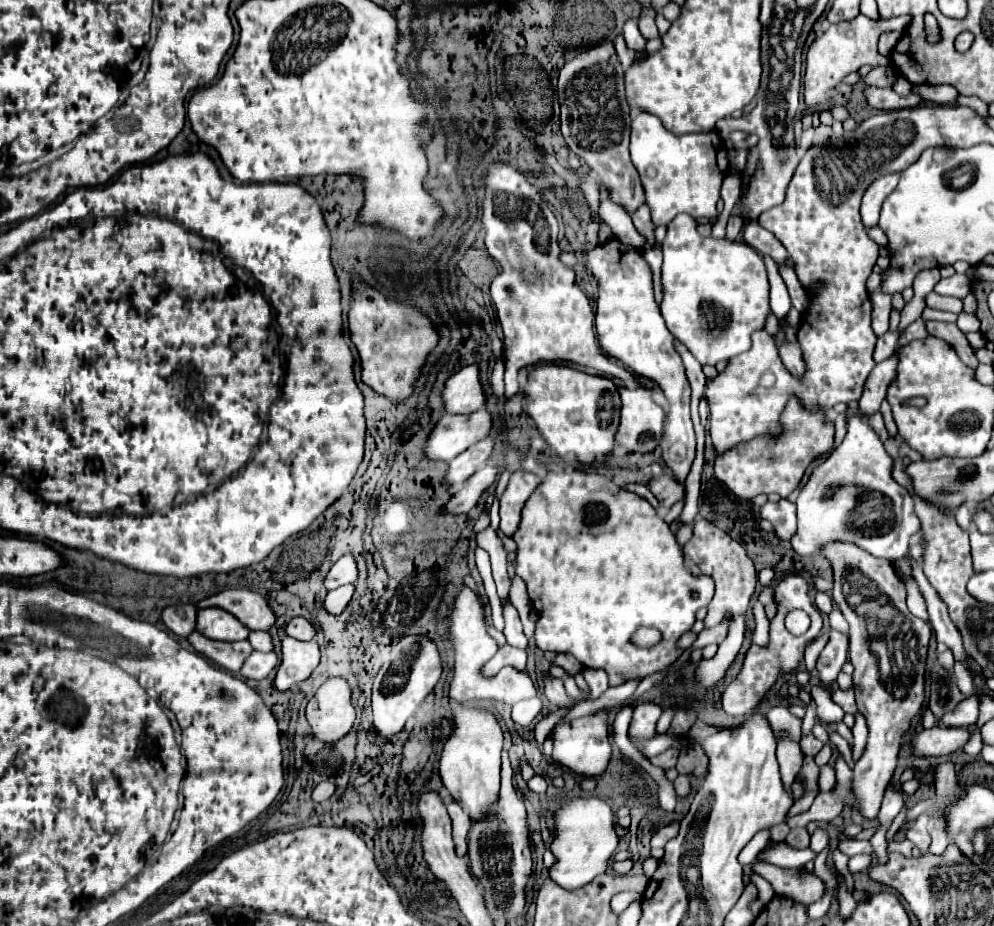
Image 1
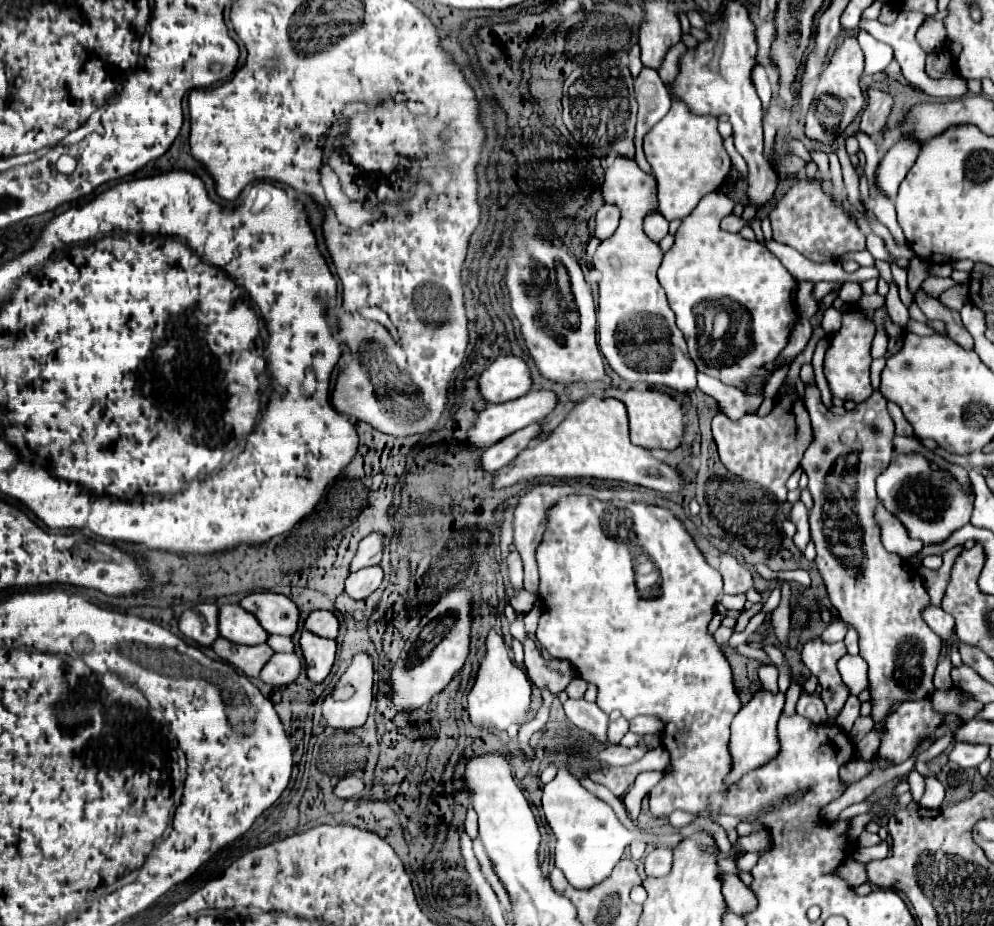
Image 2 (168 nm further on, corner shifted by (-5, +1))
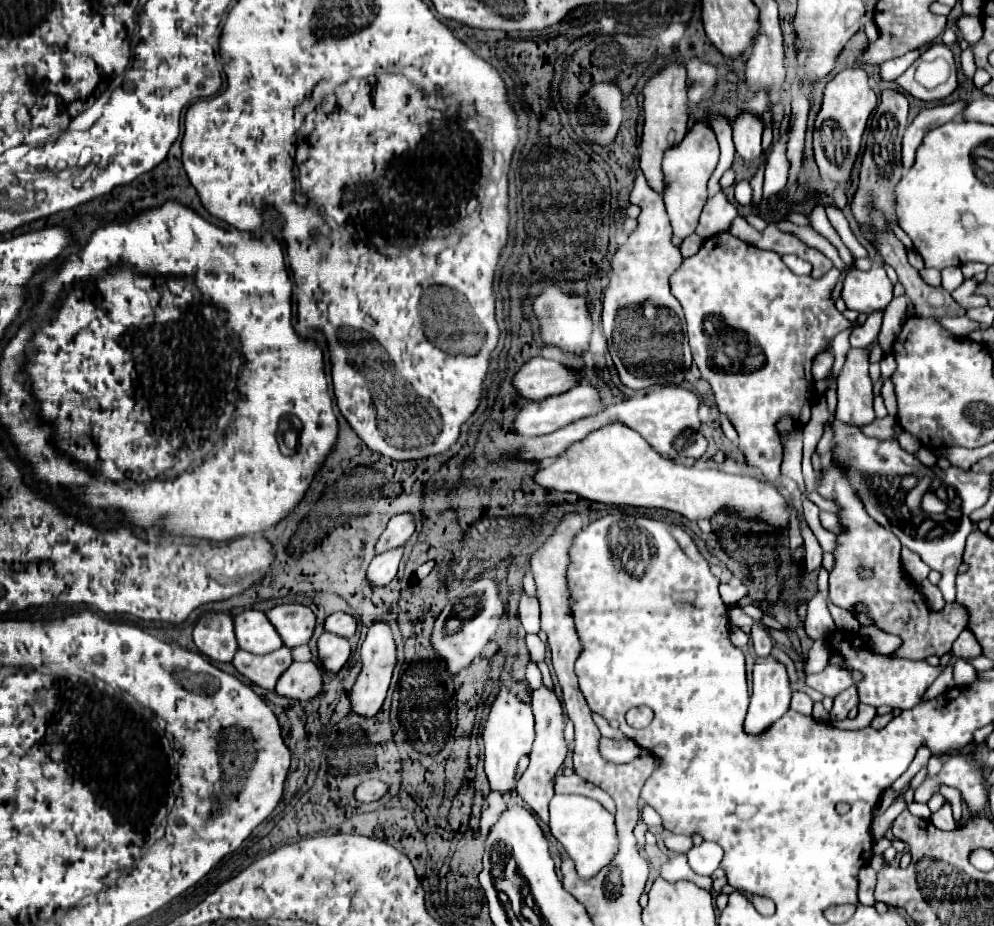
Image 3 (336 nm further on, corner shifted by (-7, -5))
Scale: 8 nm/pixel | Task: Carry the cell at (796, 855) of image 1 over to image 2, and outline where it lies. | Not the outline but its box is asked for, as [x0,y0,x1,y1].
[736,852,762,872]

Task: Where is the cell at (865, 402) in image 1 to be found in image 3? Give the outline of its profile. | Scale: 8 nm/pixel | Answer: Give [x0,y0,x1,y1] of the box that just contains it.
[816,458,968,660]

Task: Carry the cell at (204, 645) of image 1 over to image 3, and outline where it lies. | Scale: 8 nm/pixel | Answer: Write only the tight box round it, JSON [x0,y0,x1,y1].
[232,646,292,690]

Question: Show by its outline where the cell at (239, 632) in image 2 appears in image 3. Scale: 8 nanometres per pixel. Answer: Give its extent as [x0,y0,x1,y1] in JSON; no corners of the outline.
[234,610,282,654]

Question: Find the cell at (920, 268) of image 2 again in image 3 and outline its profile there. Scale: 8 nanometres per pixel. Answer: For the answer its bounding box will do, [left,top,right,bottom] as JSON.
[920,268,940,286]

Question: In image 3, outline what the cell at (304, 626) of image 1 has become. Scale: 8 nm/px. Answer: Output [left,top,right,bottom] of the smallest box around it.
[324,612,356,640]

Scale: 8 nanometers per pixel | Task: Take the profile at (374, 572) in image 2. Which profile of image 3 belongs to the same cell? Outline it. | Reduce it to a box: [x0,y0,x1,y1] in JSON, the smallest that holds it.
[366,548,402,588]

